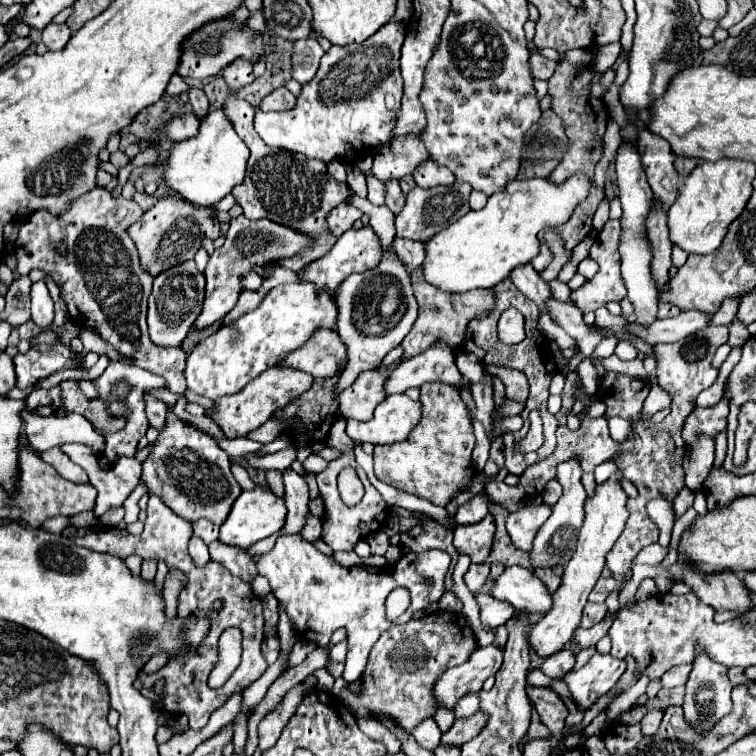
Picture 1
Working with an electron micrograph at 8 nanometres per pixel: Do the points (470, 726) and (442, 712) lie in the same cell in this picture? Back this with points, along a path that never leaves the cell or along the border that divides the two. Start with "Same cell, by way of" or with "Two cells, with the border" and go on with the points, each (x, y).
Two cells, with the border (442, 732), (448, 731), (453, 726), (453, 723), (456, 721), (456, 718)

